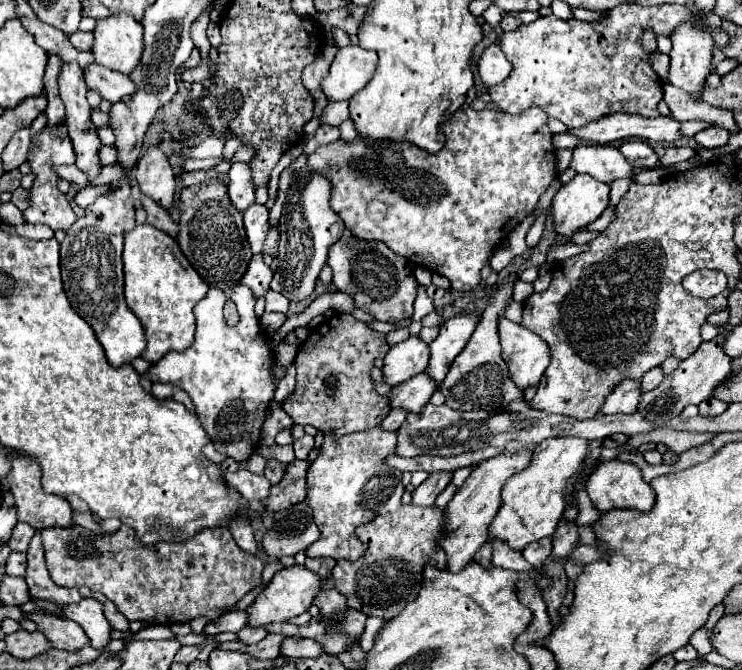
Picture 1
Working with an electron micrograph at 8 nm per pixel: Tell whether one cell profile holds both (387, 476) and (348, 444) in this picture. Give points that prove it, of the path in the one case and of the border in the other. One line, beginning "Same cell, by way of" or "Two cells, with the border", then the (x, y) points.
Same cell, by way of (369, 456)

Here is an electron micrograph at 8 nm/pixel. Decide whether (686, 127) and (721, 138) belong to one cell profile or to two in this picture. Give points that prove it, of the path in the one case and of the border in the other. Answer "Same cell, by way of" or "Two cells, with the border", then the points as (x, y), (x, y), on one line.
Two cells, with the border (694, 137), (699, 131), (703, 131), (703, 129), (707, 129), (707, 127), (717, 126)

